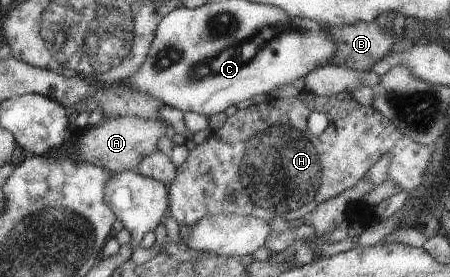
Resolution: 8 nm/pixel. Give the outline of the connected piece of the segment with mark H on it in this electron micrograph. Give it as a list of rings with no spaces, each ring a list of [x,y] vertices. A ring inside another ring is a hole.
[[[302,91],[300,94],[287,99],[267,98],[265,101],[248,106],[241,110],[236,109],[232,116],[228,117],[224,124],[211,132],[209,136],[198,145],[190,144],[184,164],[179,166],[176,170],[174,180],[170,182],[170,204],[168,204],[169,216],[176,220],[178,225],[196,224],[202,216],[208,214],[235,214],[236,216],[251,216],[260,220],[270,222],[272,218],[282,218],[282,220],[296,220],[297,218],[304,218],[310,210],[314,210],[320,202],[329,199],[330,197],[340,194],[343,190],[354,186],[364,176],[368,168],[376,162],[382,154],[388,152],[393,146],[402,144],[402,133],[388,120],[384,118],[378,110],[370,106],[360,106],[356,103],[349,92],[342,92],[342,94],[331,94],[330,96],[322,96],[314,94],[313,92]],[[312,111],[322,112],[327,119],[327,126],[322,130],[322,133],[316,136],[316,132],[312,132],[312,128],[308,128],[308,120],[312,120]]]

